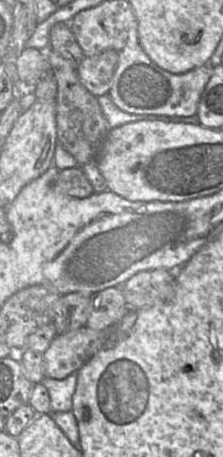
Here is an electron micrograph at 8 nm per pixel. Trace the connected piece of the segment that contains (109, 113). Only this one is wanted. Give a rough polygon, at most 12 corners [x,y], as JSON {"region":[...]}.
{"region":[[109,93],[97,97],[108,130],[138,121],[199,124],[196,114],[184,117],[130,114]]}

